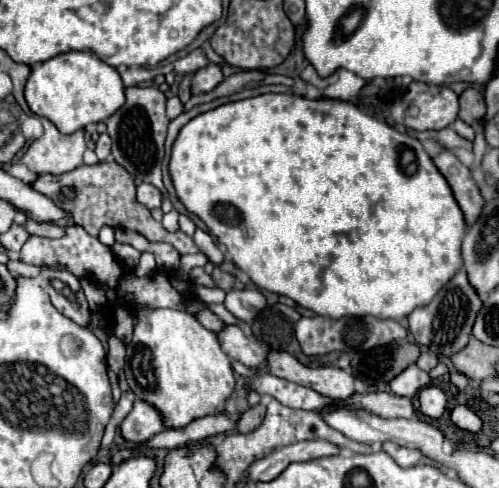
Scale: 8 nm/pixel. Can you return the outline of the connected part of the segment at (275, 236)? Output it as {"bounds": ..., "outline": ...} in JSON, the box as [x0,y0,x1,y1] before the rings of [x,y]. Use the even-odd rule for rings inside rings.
{"bounds":[169,93,465,321],"outline":[[[263,93],[257,97],[219,105],[183,125],[171,149],[169,173],[177,199],[185,205],[189,213],[197,215],[207,225],[207,231],[217,237],[221,245],[227,247],[231,261],[241,271],[245,271],[259,289],[291,297],[295,303],[311,309],[317,315],[325,315],[331,319],[373,315],[379,319],[399,321],[401,317],[407,317],[415,307],[427,305],[461,267],[461,239],[465,235],[465,219],[445,177],[439,173],[439,169],[415,137],[411,137],[409,133],[399,133],[387,121],[377,119],[351,101],[329,97],[309,99],[291,93]]]}

